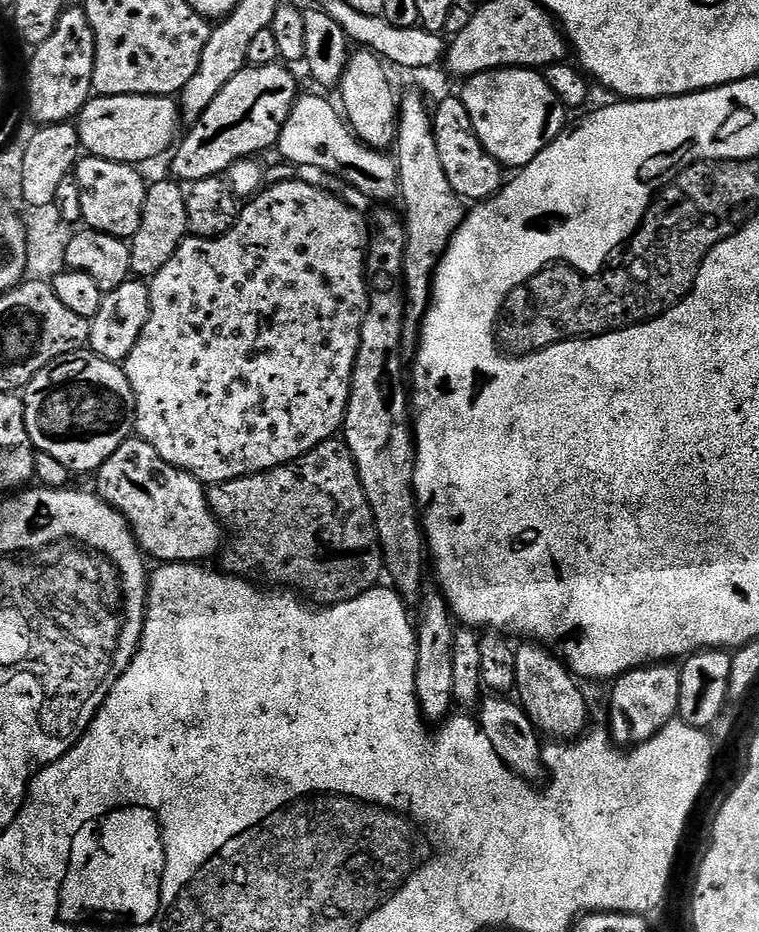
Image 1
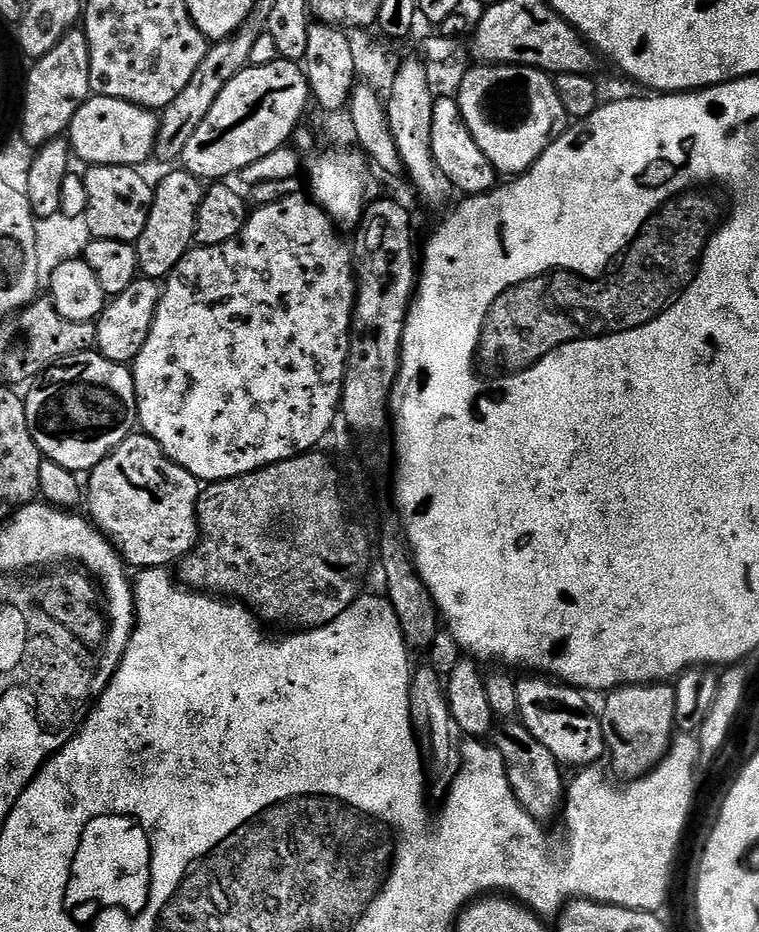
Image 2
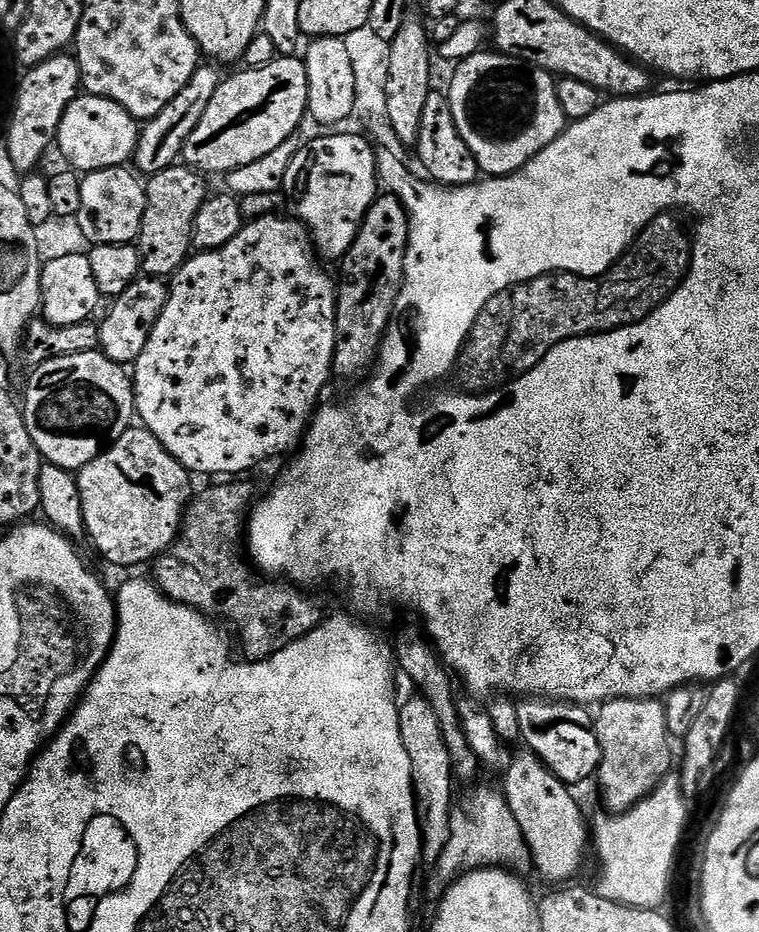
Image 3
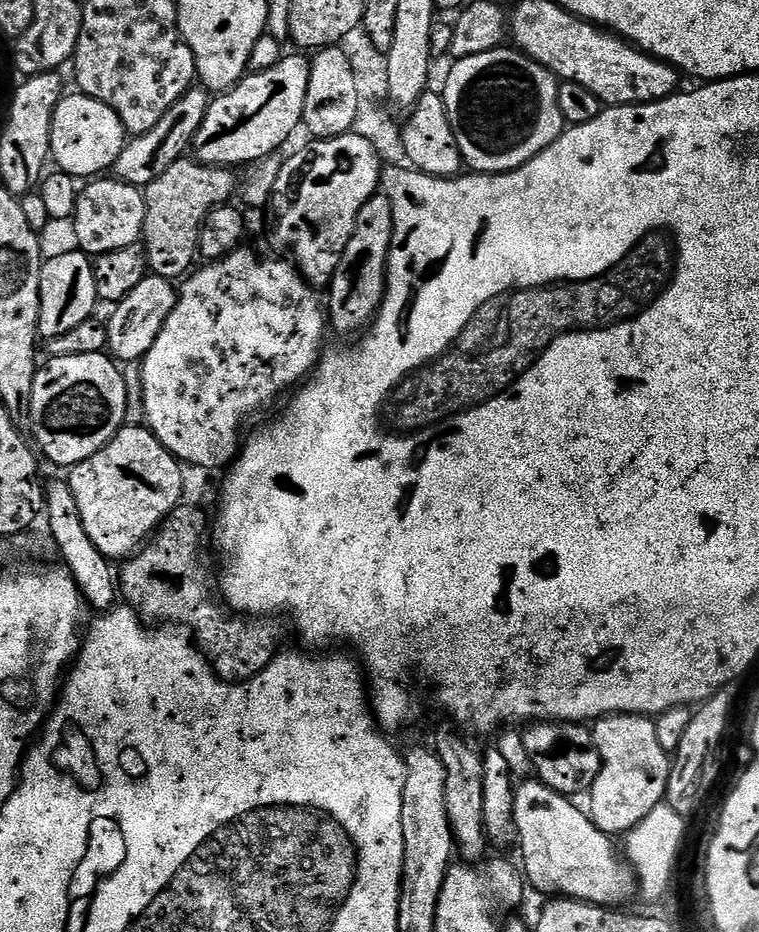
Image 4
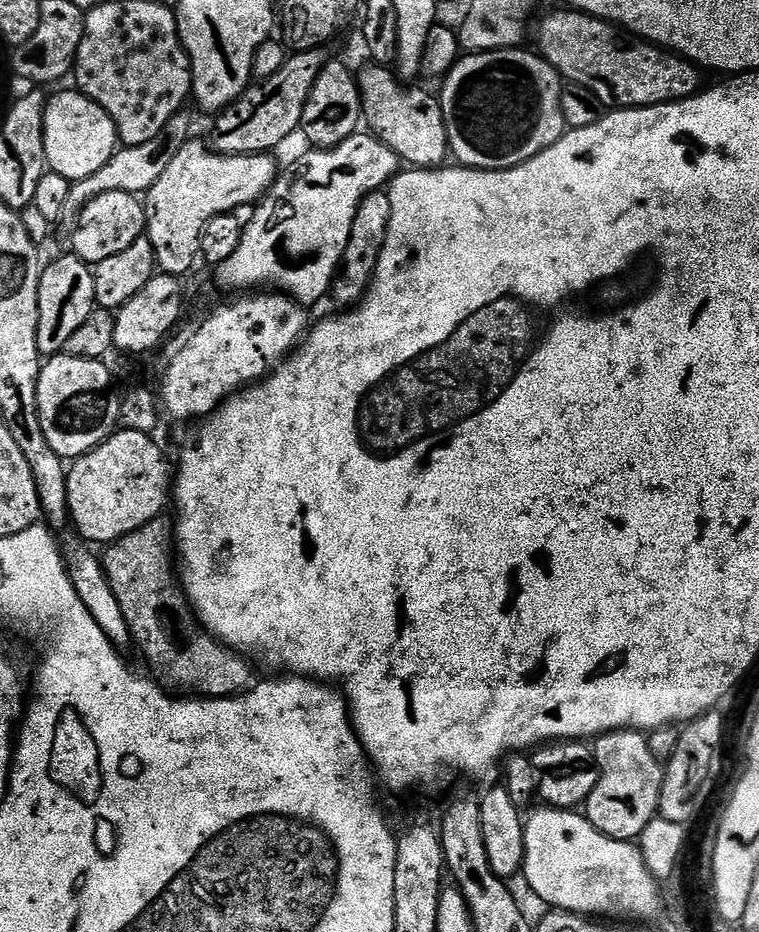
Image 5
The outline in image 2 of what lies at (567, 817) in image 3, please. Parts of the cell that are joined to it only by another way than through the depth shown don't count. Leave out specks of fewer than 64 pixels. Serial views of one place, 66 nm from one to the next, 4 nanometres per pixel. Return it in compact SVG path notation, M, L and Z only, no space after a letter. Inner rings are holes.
M519 722L497 723L490 733L490 740L496 751L500 753L500 763L508 772L508 781L516 795L518 803L521 804L535 820L541 822L547 822L555 812L557 815L558 805L563 801L566 795L566 780L560 777L562 766L553 758L550 754L550 750L546 750L546 746L542 746L542 742L538 742L538 738L534 738L534 734L530 734L530 730L526 730L526 726Z

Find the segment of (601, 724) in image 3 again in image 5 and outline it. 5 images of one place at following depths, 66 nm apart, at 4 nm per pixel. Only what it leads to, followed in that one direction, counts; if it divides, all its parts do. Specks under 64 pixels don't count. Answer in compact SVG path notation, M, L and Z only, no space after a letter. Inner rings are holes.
M608 732L594 744L600 777L586 801L588 821L615 840L635 841L651 820L657 819L665 765L650 754L648 737L643 732Z

